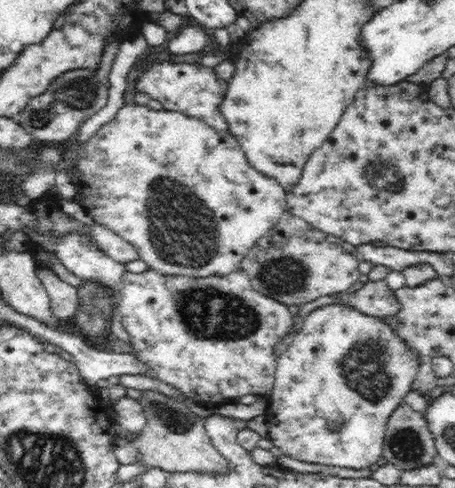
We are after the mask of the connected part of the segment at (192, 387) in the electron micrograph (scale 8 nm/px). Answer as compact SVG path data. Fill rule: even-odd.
M147 269L141 274L131 273L126 271L122 278L122 284L120 286L120 294L118 298L118 314L120 315L121 324L124 330L130 336L130 355L144 365L144 375L148 378L154 378L154 380L160 380L172 388L176 388L182 396L190 398L192 402L198 404L223 404L226 400L232 400L232 398L239 398L246 396L246 394L263 394L263 396L269 396L274 390L274 382L279 366L278 354L276 354L276 346L286 339L289 341L290 334L294 332L294 316L288 310L288 305L280 303L276 299L272 299L268 294L262 295L252 289L250 279L247 274L242 270L231 272L226 275L220 275L219 277L189 277L184 275L165 275L157 273L155 270Z

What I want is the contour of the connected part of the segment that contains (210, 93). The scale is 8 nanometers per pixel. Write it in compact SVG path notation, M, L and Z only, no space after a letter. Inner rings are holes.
M154 62L147 66L136 80L136 91L148 94L151 99L159 100L166 111L174 111L205 121L208 126L226 131L224 117L217 106L224 98L227 83L212 68L204 68L191 63Z

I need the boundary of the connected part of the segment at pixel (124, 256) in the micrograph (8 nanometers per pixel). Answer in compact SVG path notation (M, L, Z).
M97 223L90 227L92 227L92 235L94 235L94 240L98 247L106 256L110 256L112 260L126 264L139 258L134 245L120 237L116 232Z

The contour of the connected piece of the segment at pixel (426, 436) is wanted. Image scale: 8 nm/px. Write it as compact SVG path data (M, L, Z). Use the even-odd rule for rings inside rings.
M403 402L390 415L382 456L402 470L434 461L437 454L429 422L423 412L414 411Z

